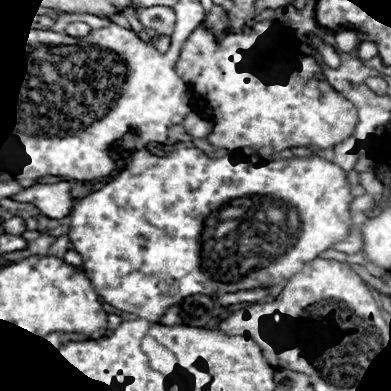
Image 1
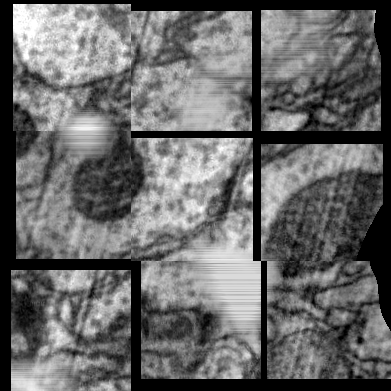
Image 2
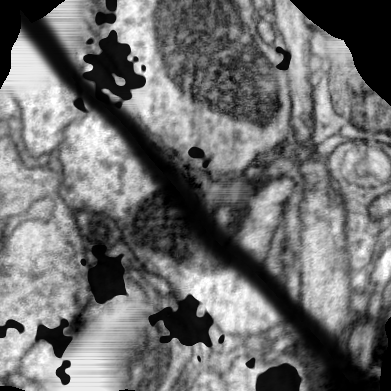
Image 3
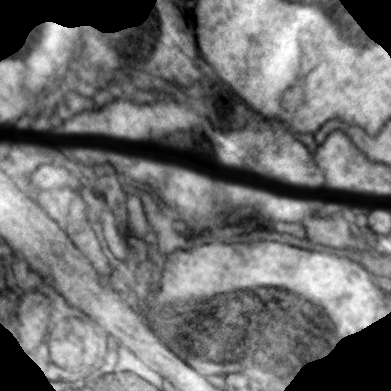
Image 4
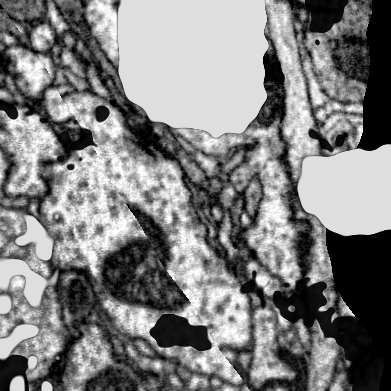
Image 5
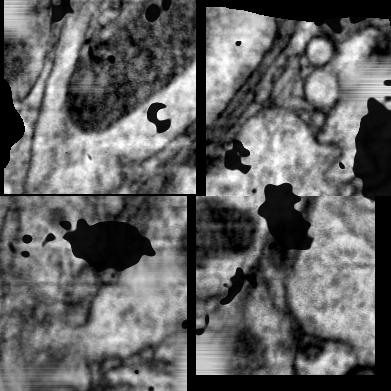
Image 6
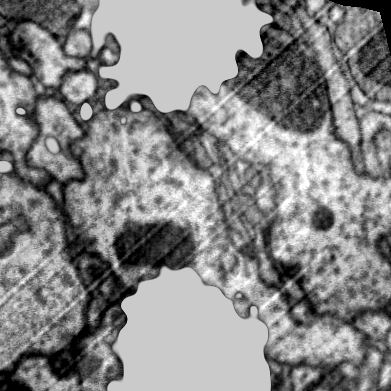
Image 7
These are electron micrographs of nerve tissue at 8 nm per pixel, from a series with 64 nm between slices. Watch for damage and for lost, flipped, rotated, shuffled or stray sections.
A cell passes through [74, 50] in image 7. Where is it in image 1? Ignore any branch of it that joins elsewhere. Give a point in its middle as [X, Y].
[16, 225]

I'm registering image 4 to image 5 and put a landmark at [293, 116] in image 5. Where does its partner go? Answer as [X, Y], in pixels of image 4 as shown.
[135, 332]

